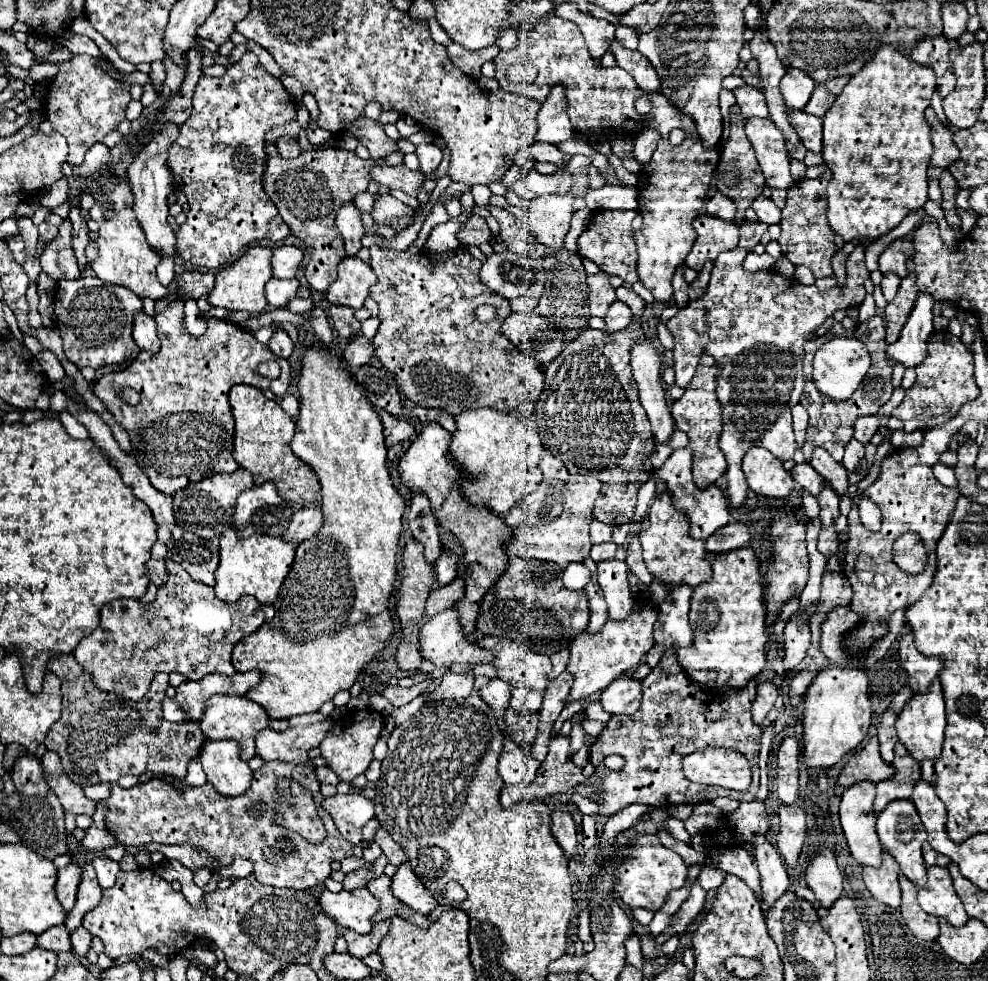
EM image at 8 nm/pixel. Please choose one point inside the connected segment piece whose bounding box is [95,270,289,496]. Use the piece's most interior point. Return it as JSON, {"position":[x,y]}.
{"position":[182,431]}

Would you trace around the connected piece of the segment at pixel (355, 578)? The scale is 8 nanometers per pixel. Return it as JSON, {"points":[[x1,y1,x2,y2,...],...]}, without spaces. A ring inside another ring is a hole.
{"points":[[321,342,313,344,305,358,303,358,303,366,301,366,301,376,299,376,299,414,297,414,297,426,295,426,295,436,291,440,291,450,297,458,301,458,319,478,321,484,321,512,323,512,323,526,317,534,313,534,311,538,307,538,305,542,299,544,297,548,297,556,295,562,289,570,289,578,283,582,281,590,279,590,279,600,275,602,275,610,277,616,271,622,265,622,259,630,255,630,253,634,241,638,231,654,231,662,235,666,235,670,259,670,261,672,261,682,247,692,247,698,253,702,259,702,261,708,267,712,269,718,273,720,287,720,293,716,301,716,301,714,309,714,309,712,319,712,319,708,331,700,337,692,341,690,349,690,355,680,357,674,365,668,365,664,369,664,373,660,373,656,377,652,381,652,381,648,385,646,387,638,393,634,393,618,389,614,389,596,393,592,393,584,397,580,397,542,401,536,401,518,403,518,403,510,405,510,405,500,399,496,399,492,393,486,393,480,389,476,389,468,387,468,387,446,383,442,383,426,381,426,381,418,379,414,373,410,371,402,367,400,365,390,353,380,353,376,345,370,341,356,337,356,337,352,331,352,329,348,325,348]]}

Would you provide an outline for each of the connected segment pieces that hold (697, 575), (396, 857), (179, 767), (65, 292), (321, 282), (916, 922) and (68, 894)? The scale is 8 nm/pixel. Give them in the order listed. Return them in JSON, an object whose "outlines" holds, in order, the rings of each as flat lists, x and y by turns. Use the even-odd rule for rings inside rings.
{"outlines":[[[669,492,657,496,649,508,649,528,645,528,639,536,641,548,643,548,643,560,647,570,657,578,661,584,665,584,669,590,687,584,691,588,697,588,699,584,705,584,711,580,709,562,705,558,705,542,697,542,689,538,689,528,685,526,685,518,673,510,673,502,669,502]],[[379,828,379,830,377,830,377,834,375,834,375,842,381,846,383,854,387,856,387,860,389,860,393,866,399,866,399,864,403,864,403,862,407,860,407,856,405,856,403,848,401,848,401,846,397,846,397,844,393,842,393,838,389,836,389,832,387,832,387,830]],[[73,654,57,656,49,662,49,670,61,680,63,712,59,722,53,724,45,738,47,750,53,750,61,758,61,766,67,776,81,788,99,782,117,782,121,776,141,776,143,772,165,772,177,778,185,778,187,764,199,756,205,736,197,722,173,724,163,718,161,700,169,686,165,672,157,674,151,682,145,698,133,702,123,698,109,700,99,688,89,688,93,676,87,674]],[[81,276,77,280,65,280,57,284,55,298,53,298,53,308,55,308,55,326,59,328,59,334,63,338,63,348,67,358,77,364,79,368,91,366,91,368,101,368,107,364,123,364,131,358,135,350,133,342,133,320,135,314,143,310,143,302,125,286,115,286,115,284,105,284,97,276]],[[295,120,265,134,265,152,269,164,263,172,263,188,269,200,277,206,285,224,291,228,293,236,297,236,305,244,305,278,315,292,323,294,337,278,337,264,347,256,343,248,343,236,335,226,337,210,347,202,353,202,359,192,367,190,367,182,371,180,369,170,375,162,361,160,355,152,347,152,341,148,327,148,323,152,303,152,295,160,281,158,275,150,276,138,283,134,298,136,300,130,301,127]],[[901,876,899,884,903,892,901,914,903,914,905,924,919,940,935,940,939,936,939,920,921,910,921,906,917,904,917,888,913,886,913,882]],[[69,864,65,870,59,870,57,874,57,884,55,884,55,894,63,910,71,910,75,904,75,894,77,894,77,882,79,882,81,868,75,864]]]}

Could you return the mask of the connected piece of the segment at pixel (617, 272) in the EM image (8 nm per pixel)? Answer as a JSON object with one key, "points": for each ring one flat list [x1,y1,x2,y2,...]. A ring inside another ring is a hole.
{"points":[[605,210,605,228,593,226,585,230,579,236,579,254,595,262,603,272,611,276,619,276,629,284,635,284,637,272,635,272,635,262,637,262,637,250,635,250,635,240,633,240,633,230,631,222,639,214,639,210]]}

